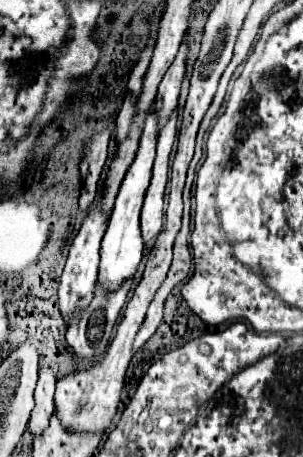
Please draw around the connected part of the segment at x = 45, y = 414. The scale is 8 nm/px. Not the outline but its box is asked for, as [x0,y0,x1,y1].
[29,366,55,438]

